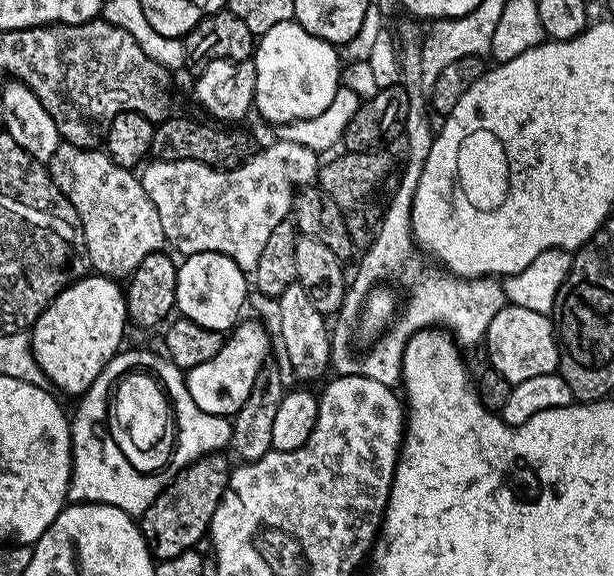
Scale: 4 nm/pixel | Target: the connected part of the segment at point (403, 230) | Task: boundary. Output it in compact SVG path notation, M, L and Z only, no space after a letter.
M412 16L404 17L397 22L397 42L401 45L401 70L405 73L403 85L409 101L404 133L404 137L409 138L409 163L405 166L401 187L398 188L393 203L385 212L381 231L378 234L376 231L375 237L368 243L369 251L361 258L361 270L369 278L394 278L395 281L402 282L409 289L409 299L403 302L387 332L376 339L375 342L378 342L358 362L353 359L353 354L349 351L347 335L334 333L331 338L333 343L331 362L334 367L338 366L341 374L362 374L371 380L379 380L379 384L387 384L394 388L402 385L403 352L409 338L415 336L415 332L430 328L444 328L462 347L480 347L484 343L485 333L491 320L495 320L495 315L507 304L504 285L496 277L458 278L456 274L451 274L448 270L438 268L436 265L425 266L426 259L422 257L415 245L411 229L411 203L419 184L421 169L431 152L435 126L429 123L431 110L427 105L427 93L420 83L421 49L425 40L422 23Z

